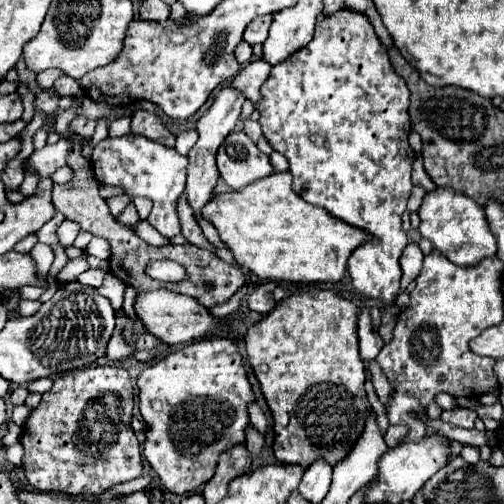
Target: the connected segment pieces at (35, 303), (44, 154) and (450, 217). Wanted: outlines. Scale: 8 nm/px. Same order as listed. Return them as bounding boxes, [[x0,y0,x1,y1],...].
[[18,300,42,316],[28,138,70,178],[418,188,498,266]]

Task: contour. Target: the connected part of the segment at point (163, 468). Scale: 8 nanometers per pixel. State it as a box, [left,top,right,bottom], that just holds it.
[138,338,254,494]

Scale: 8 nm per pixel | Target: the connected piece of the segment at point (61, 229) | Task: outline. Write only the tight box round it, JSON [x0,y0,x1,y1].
[56,220,80,248]

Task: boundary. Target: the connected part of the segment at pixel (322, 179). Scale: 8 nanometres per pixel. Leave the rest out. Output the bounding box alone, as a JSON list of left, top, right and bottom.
[258,8,414,304]

